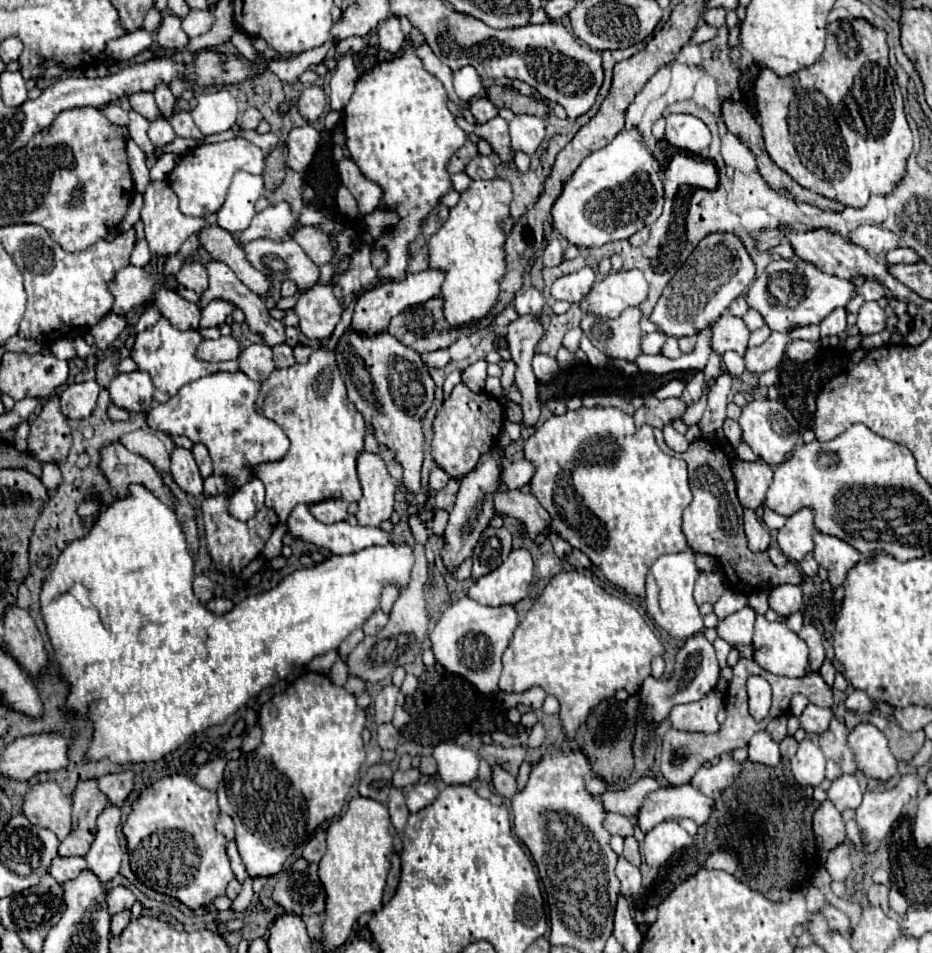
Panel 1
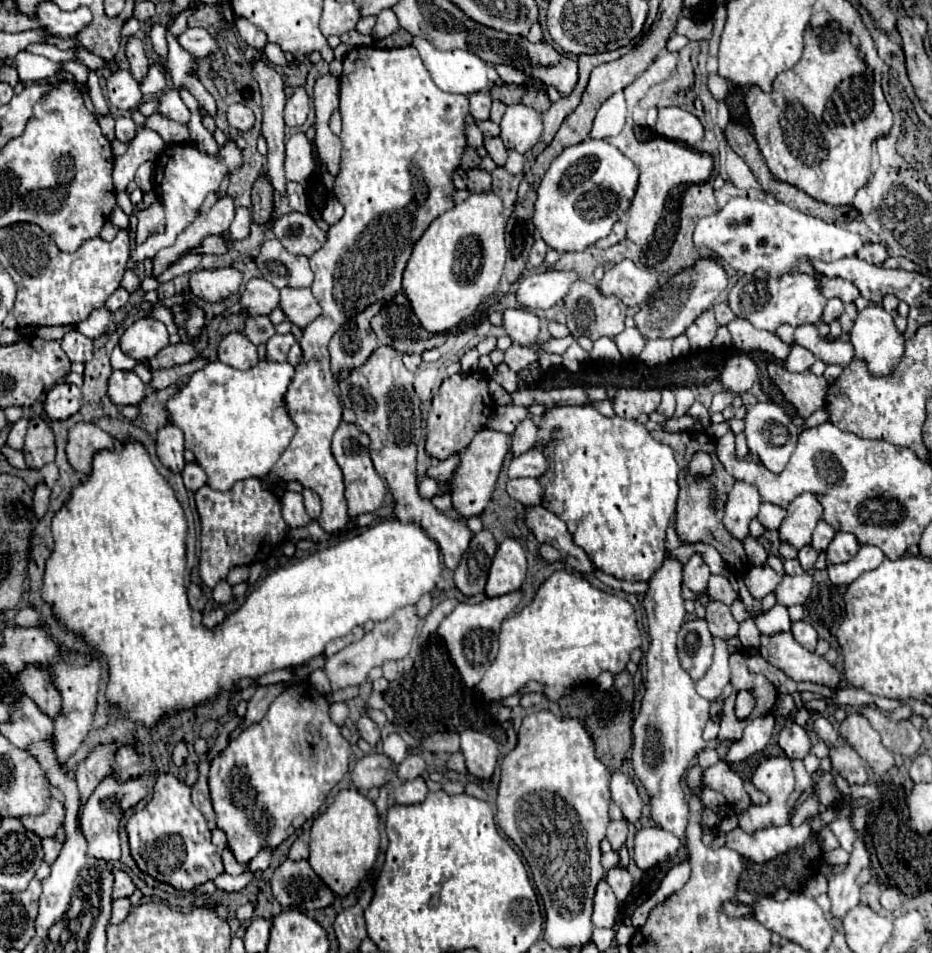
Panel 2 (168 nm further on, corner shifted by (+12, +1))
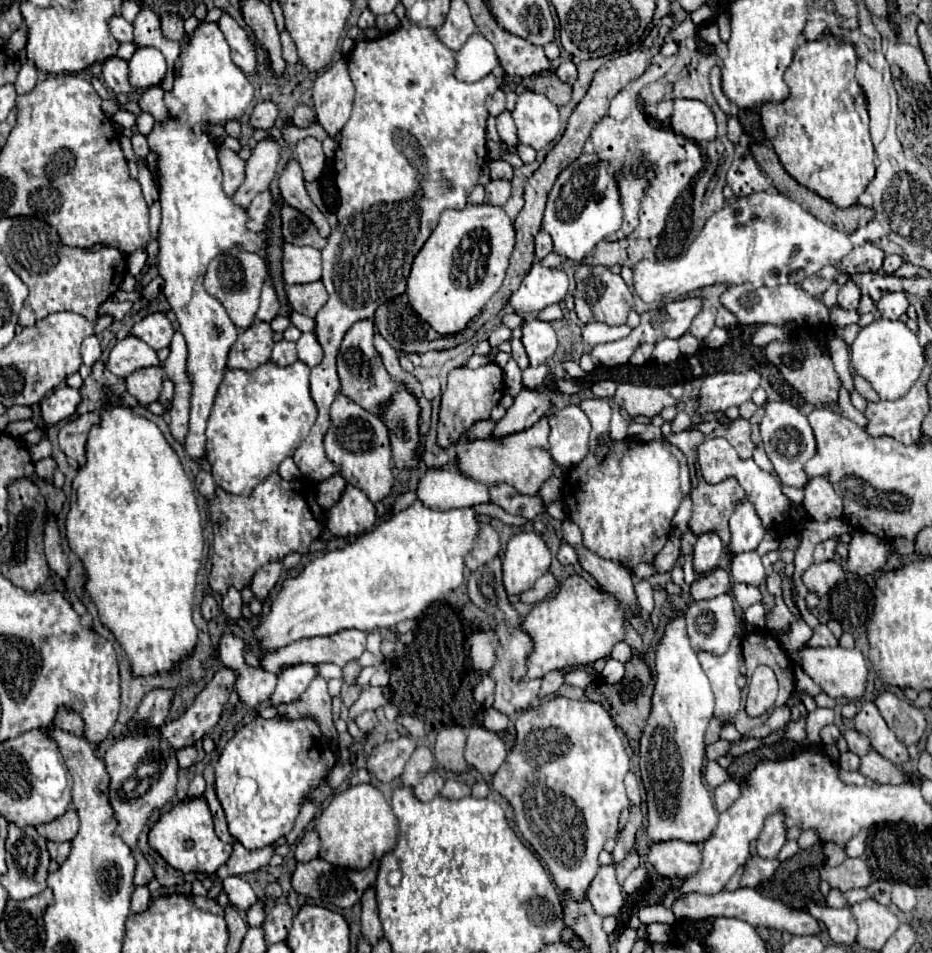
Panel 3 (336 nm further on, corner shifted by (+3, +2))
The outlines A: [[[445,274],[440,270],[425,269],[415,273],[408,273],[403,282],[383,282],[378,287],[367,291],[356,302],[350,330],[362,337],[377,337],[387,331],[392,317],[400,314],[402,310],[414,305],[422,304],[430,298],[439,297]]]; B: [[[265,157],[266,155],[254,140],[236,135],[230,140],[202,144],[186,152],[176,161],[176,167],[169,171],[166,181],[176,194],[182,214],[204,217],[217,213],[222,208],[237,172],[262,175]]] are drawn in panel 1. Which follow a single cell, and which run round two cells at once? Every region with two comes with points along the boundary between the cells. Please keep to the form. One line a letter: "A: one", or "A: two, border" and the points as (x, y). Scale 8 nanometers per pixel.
A: one
B: one

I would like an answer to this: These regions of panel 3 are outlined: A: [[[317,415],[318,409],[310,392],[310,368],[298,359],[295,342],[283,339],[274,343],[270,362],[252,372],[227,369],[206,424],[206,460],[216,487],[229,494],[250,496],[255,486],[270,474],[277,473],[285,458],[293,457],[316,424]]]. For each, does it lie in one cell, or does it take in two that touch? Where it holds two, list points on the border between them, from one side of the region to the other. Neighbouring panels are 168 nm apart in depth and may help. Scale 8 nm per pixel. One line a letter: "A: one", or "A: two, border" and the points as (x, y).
A: two, border (298, 359), (283, 366), (270, 361)

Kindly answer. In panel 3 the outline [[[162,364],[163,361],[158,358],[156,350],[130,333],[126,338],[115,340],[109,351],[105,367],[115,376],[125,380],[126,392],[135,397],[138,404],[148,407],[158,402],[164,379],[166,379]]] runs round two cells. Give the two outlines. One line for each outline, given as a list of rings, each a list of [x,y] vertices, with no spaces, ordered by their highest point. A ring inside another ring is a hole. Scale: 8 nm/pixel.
[[[130,333],[126,338],[115,340],[109,351],[105,367],[115,376],[124,379],[139,368],[162,364],[163,361],[158,358],[156,350]]]
[[[162,365],[139,368],[124,378],[126,392],[135,397],[138,404],[148,407],[158,402],[164,379],[166,377]]]

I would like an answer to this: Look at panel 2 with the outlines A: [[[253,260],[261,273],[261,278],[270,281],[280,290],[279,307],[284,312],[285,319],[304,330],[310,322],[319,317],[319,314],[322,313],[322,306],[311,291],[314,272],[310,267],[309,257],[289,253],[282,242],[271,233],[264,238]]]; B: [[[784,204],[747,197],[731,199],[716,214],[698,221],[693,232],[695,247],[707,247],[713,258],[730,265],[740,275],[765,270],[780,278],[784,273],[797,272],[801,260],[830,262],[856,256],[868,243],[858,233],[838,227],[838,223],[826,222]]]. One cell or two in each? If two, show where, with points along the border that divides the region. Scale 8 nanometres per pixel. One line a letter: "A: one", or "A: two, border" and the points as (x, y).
A: two, border (310, 288), (286, 286), (280, 290)
B: one

